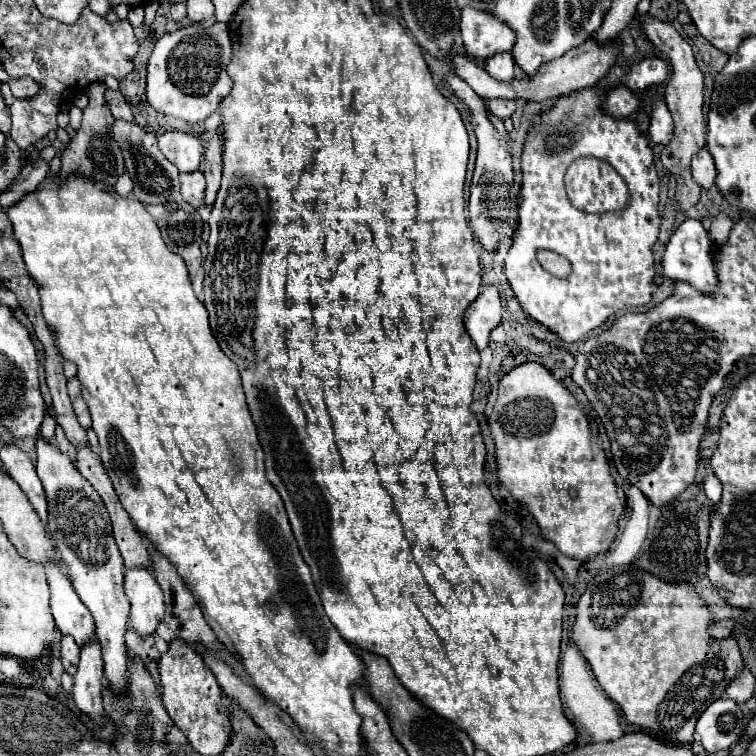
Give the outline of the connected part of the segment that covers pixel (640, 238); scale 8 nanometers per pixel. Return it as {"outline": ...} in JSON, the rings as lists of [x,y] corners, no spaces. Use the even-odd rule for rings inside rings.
{"outline":[[[586,87],[579,92],[560,98],[553,107],[541,115],[543,121],[527,135],[525,149],[521,155],[523,181],[521,181],[519,227],[505,259],[507,281],[523,311],[535,321],[549,327],[567,343],[583,339],[589,331],[597,329],[619,309],[639,307],[651,301],[653,277],[655,277],[655,261],[651,247],[659,235],[659,211],[657,211],[659,175],[655,171],[653,153],[647,139],[637,131],[633,121],[605,115],[605,111],[601,109],[601,101],[605,99],[605,93],[601,93],[597,87]],[[583,155],[593,155],[605,163],[611,163],[615,171],[625,179],[631,199],[621,211],[587,215],[571,205],[565,193],[563,175],[569,163]],[[537,247],[551,249],[567,257],[573,265],[571,275],[567,279],[557,279],[551,273],[547,273],[535,259]]]}

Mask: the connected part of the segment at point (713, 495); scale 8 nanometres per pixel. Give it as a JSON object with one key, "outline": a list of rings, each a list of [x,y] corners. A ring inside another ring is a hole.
{"outline":[[[715,475],[705,477],[703,489],[705,489],[707,497],[709,497],[713,503],[719,503],[719,501],[721,501],[721,481],[719,481]]]}

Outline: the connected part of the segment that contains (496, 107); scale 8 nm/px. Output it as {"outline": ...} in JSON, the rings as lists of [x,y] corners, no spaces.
{"outline":[[[489,99],[487,105],[489,105],[489,111],[499,119],[507,119],[515,111],[515,101],[513,99]]]}

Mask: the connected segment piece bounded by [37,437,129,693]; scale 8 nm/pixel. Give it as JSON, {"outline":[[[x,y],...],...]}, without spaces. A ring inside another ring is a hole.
{"outline":[[[41,437],[37,441],[37,475],[45,487],[49,501],[47,533],[67,567],[67,575],[77,589],[77,595],[95,619],[97,641],[103,649],[105,679],[115,693],[121,693],[121,689],[125,689],[127,685],[125,665],[129,657],[125,649],[125,629],[129,621],[129,599],[123,593],[125,567],[111,535],[109,513],[99,493],[71,465],[71,459],[57,447],[45,443]]]}

